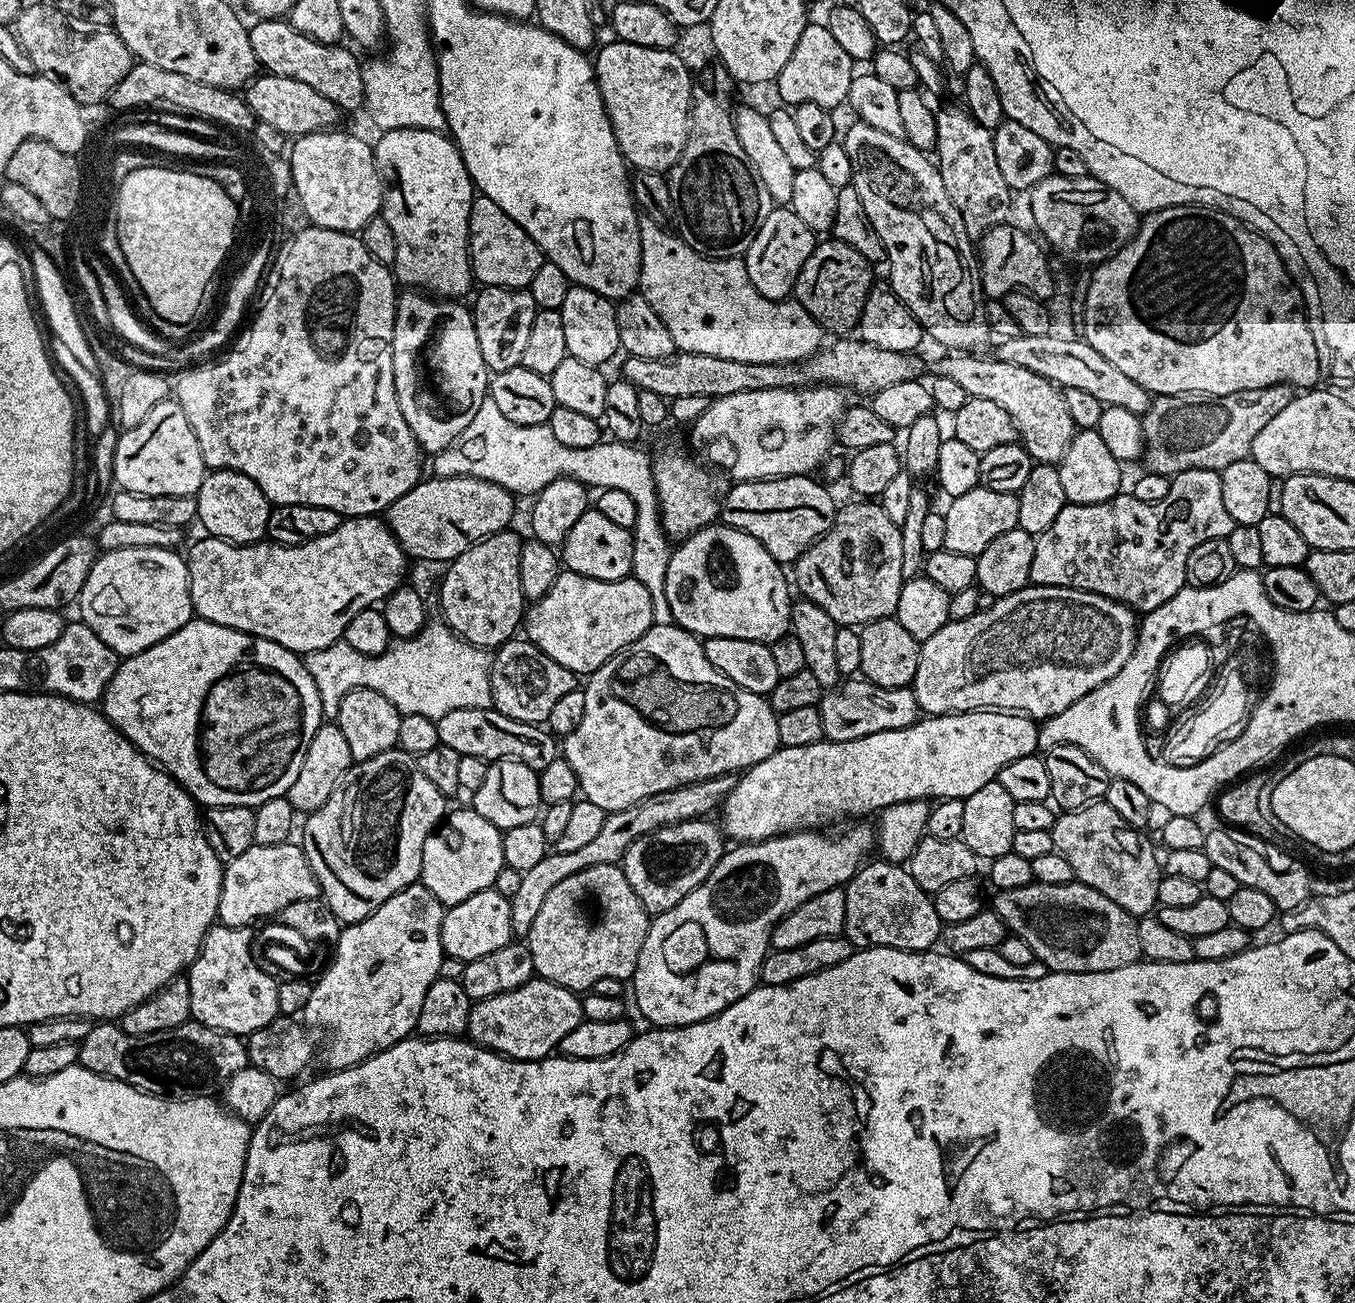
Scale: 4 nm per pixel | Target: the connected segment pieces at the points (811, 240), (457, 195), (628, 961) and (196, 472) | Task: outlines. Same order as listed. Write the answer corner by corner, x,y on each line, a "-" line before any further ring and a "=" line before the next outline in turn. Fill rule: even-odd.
773,207
766,222
762,222
762,230
758,230
754,242
750,242
750,246
744,251
742,257
746,266
746,274
750,274
750,282
754,282
754,290
758,290
758,294
762,294
767,300
789,299
793,295
798,274
806,258
810,258
810,254
816,249
817,243
817,233
812,232
810,226
806,226
806,222
802,222
802,218
798,218
798,214
792,212
791,207
=
389,128
379,135
380,141
375,141
374,151
376,167
386,181
382,215
394,229
394,238
398,238
395,279
409,289
423,290
437,298
464,298
460,296
466,295
468,287
474,284
468,250
468,223
474,185
455,140
444,132
431,132
421,128
=
603,864
578,870
578,874
570,874
570,878
558,882
558,886
546,894
546,902
538,906
534,926
530,926
526,937
534,973
541,980
549,980
577,994
587,993
594,982
602,978
627,981
636,969
649,923
650,914
642,906
638,894
634,894
630,882
626,882
626,874
620,864
=
174,398
158,402
142,422
133,428
125,428
119,433
121,436
116,440
116,448
111,449
110,461
112,460
112,472
121,489
134,494
170,494
171,496
195,496
196,491
202,486
206,469
202,450
198,446
198,438
194,438
194,430
190,422
186,422
186,414
182,406

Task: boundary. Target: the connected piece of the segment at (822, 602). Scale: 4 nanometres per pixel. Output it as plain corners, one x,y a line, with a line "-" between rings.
856,502
860,504
848,504
837,511
834,522
830,526
830,530
824,536
819,536
796,561
794,561
794,569
796,568
796,580
794,576
794,584
800,587
799,595
805,600
814,602
818,606
822,606
822,610
826,610
826,614
830,614
830,618
834,618
834,622
838,626
863,626
874,622
875,620
887,620
893,615
898,606
898,594
904,585
904,575
902,574
902,534
900,533
899,524
890,522
890,518
886,514
886,510
880,508
876,502

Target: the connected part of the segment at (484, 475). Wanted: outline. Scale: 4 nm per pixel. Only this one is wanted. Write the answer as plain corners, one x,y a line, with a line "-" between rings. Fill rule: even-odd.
486,398
470,426
458,434
458,438
446,450
435,453
432,464
436,476
473,476
479,480
493,480
509,490
516,488
539,489
551,479
579,480
585,486
596,490
613,488
630,494
634,506
638,506
638,518
632,537
631,575
646,590
650,590
652,619
658,624
673,623
670,602
666,602
666,566
672,557
670,541
660,526
660,503
656,497
656,483
652,473
651,455
647,456
635,443
623,440
601,442
586,446
586,450
574,450
574,446
562,446
554,438
554,430
548,423
522,426
510,422
491,398
-
608,443
608,444
607,444
-
552,468
552,472
551,472
-
593,484
593,485
592,485

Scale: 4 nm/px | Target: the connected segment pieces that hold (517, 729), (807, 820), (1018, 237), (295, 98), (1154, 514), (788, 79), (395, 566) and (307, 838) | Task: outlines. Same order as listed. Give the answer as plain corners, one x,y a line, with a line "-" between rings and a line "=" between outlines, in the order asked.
493,707
450,710
450,714
436,721
436,729
440,742
450,746
450,750
458,750
461,757
473,756
489,762
493,760
526,762
526,766
533,768
537,774
546,766
550,766
550,762
558,759
557,737
553,736
547,727
506,718
506,714
496,711
=
981,710
978,712
950,712
946,716
925,715
916,723
906,726
902,730
882,730
878,734
870,734
862,738
854,738
850,742
838,742
827,738
820,739
816,744
806,746
783,746
776,749
770,758
755,764
753,768
747,769
737,779
734,790
725,797
722,803
724,820
722,819
722,831
725,837
736,842
751,842
753,840
769,840
775,836
787,836
789,832
802,832
805,830
823,829
823,824
832,824
835,820
848,820
853,818
868,818
868,815
879,813
885,808
894,806
898,802
910,802
911,800
926,800
929,802
937,800
965,800
974,790
982,790
991,780
999,777
1002,766
1014,762
1014,758
1026,758
1037,751
1040,742
1040,729
1037,721
1032,717
1003,710
=
1012,222
994,226
978,241
978,267
980,269
980,287
988,294
1003,294
1023,290
1048,302
1052,296
1052,272
1048,269
1048,260
1041,241
1031,231
1023,232
1015,228
=
260,74
248,84
246,99
259,123
275,126
289,138
335,129
339,125
336,123
342,119
338,105
330,102
330,98
322,98
322,94
318,94
318,90
313,90
311,86
306,86
306,82
298,82
298,78
=
1205,468
1186,470
1171,477
1166,498
1153,504
1139,501
1131,494
1118,494
1097,504
1067,503
1049,528
1036,536
1030,581
1033,585
1081,588
1126,604
1137,613
1147,614
1185,587
1186,558
1190,558
1190,550
1201,542
1227,538
1233,527
1230,513
1222,503
1220,472
=
810,22
802,30
794,50
790,53
790,59
786,66
776,75
774,87
780,95
779,103
784,106
795,106
802,102
814,102
816,106
822,106
829,110
847,101
854,75
854,62
846,50
830,34
827,23
=
379,515
341,519
338,530
304,544
231,544
209,535
203,539
194,541
192,549
186,552
193,613
218,626
266,638
297,654
322,650
341,639
354,614
379,605
395,588
401,587
406,563
402,546
=
397,746
382,754
374,754
374,758
355,761
348,769
348,773
340,779
339,786
334,790
334,794
330,794
327,802
317,812
307,813
305,820
308,821
304,824
304,840
302,839
306,862
310,864
310,870
318,882
320,896
330,911
336,915
341,925
357,924
358,921
365,920
374,910
378,910
378,906
382,906
382,902
386,902
394,894
406,890
410,885
419,881
420,867
422,866
422,846
429,834
436,831
438,825
445,819
446,807
444,808
444,804
446,804
445,796
438,790
438,786
434,786
430,782
430,778
426,778
426,774
422,774
422,770
418,770
416,757

